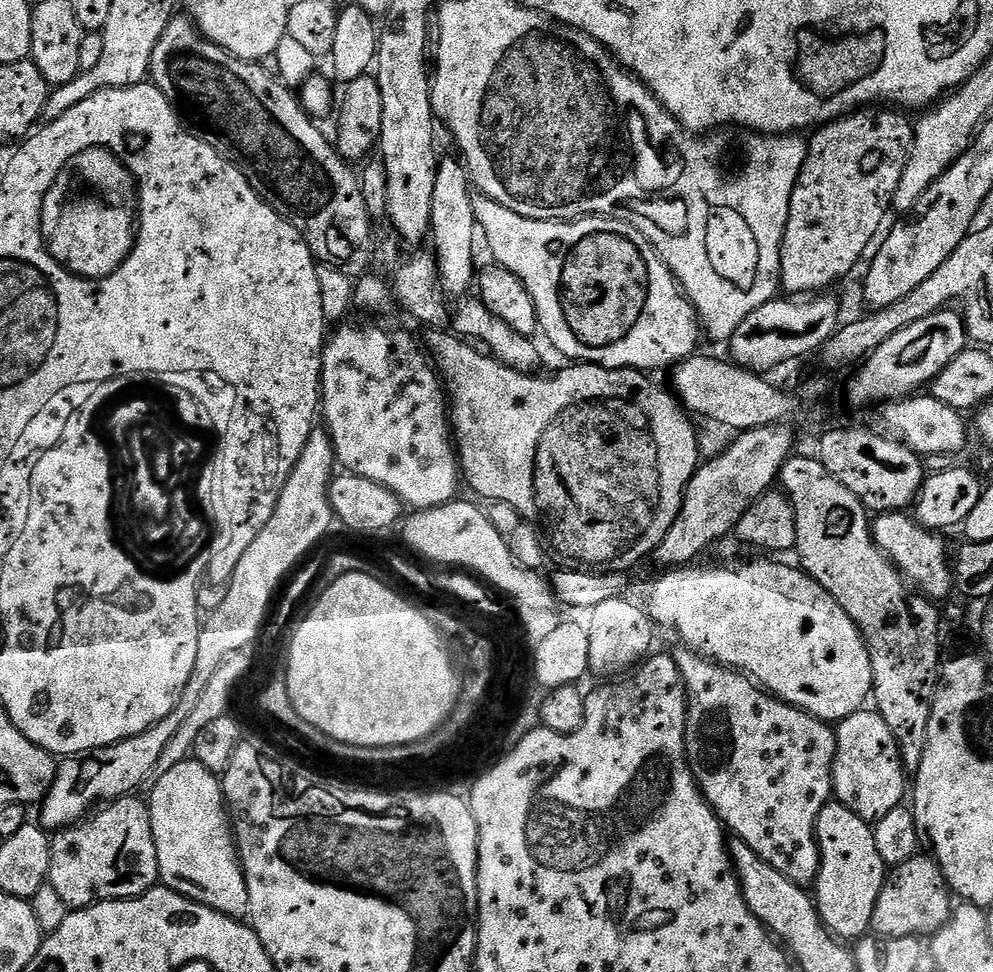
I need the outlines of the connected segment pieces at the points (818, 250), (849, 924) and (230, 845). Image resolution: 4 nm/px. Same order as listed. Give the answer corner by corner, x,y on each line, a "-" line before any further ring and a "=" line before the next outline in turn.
857,110
811,133
806,162
790,198
790,214
780,247
780,288
788,291
785,293
789,297
827,293
831,284
846,279
855,270
872,239
881,235
880,227
888,216
888,208
890,212
893,207
914,140
913,125
908,125
907,118
899,114
904,115
896,110
=
829,802
816,819
816,845
820,848
820,869
814,881
814,899
822,922
841,941
859,941
869,935
874,902
882,892
886,865
874,843
873,825
858,818
854,810
=
189,758
155,780
151,788
152,800
147,801
147,806
152,819
154,846
158,850
158,870
163,887
177,892
194,904
201,904
203,908
213,908
224,917
247,917
246,878
240,868
240,857
224,803
224,789
217,773
206,770
194,758

